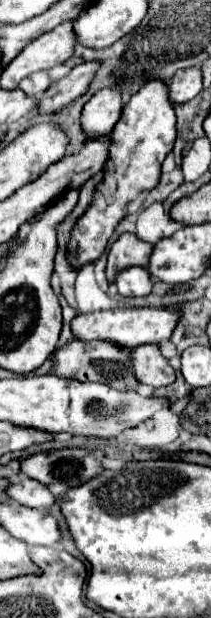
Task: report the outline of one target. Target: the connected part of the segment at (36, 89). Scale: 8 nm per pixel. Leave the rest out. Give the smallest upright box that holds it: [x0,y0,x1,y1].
[19,71,51,97]

